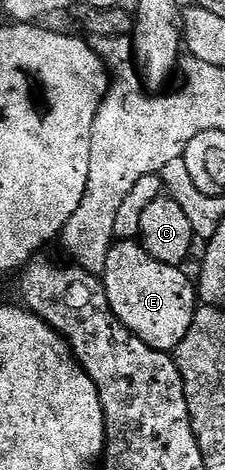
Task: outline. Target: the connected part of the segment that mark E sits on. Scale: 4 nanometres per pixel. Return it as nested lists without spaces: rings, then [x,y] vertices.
[[[118,241],[111,247],[104,272],[108,301],[120,321],[144,345],[173,353],[184,341],[196,310],[196,287],[182,267],[156,261],[138,241]]]

